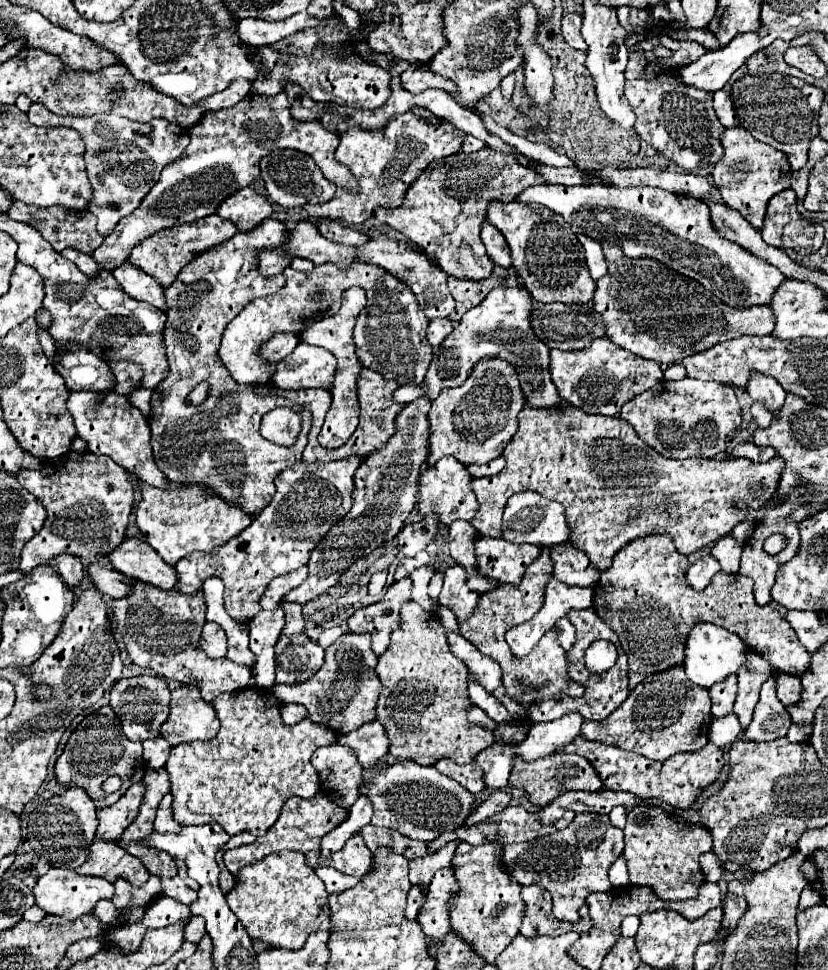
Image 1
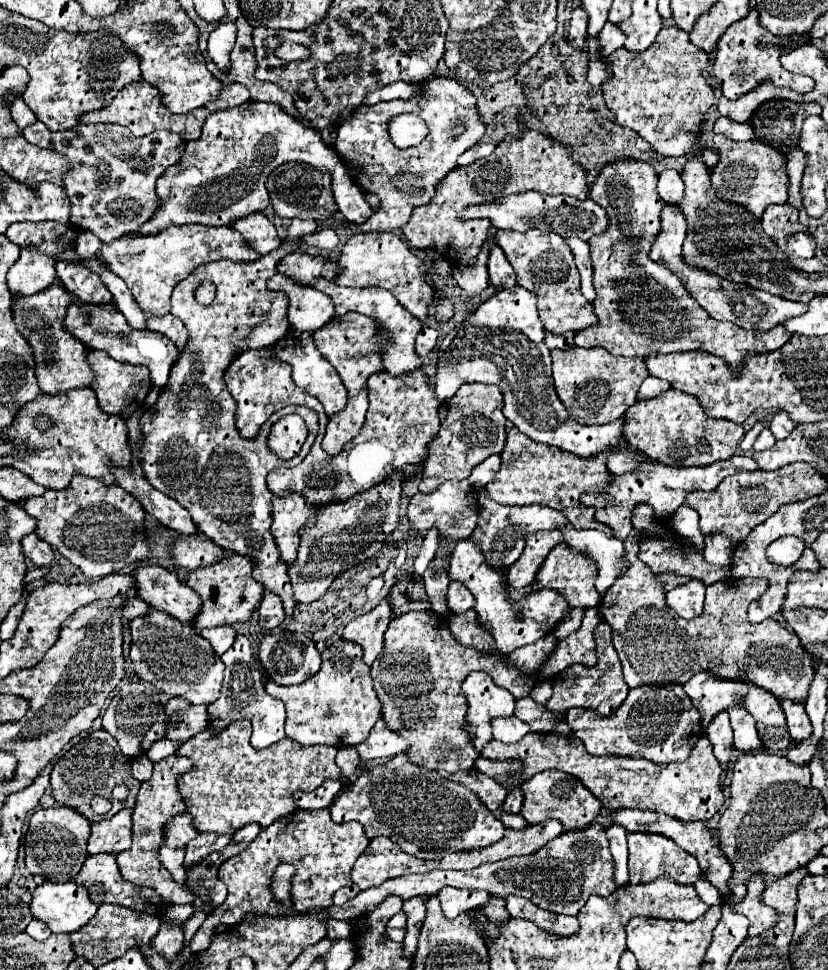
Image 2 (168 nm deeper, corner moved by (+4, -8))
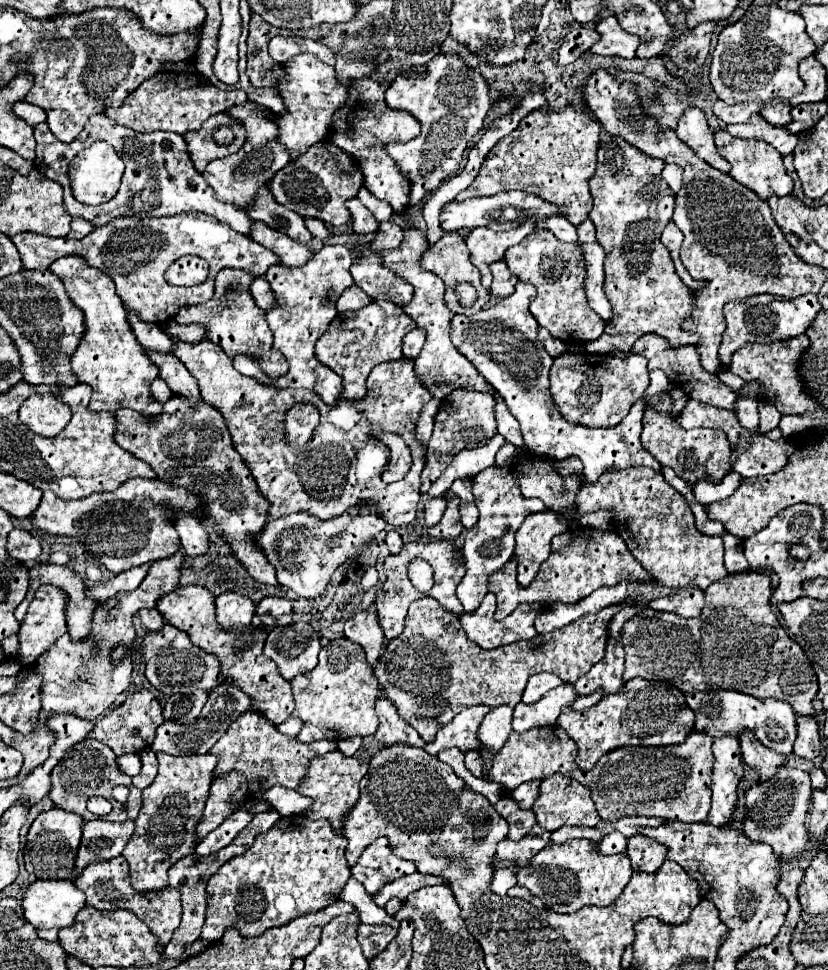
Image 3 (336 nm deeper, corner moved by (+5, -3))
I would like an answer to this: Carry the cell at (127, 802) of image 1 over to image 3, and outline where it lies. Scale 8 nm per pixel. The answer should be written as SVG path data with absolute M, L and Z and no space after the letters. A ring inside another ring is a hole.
M108 820L86 822L70 880L76 880L76 874L80 874L82 868L86 868L92 862L112 860L112 858L120 856L132 834L134 834L132 820L128 820L124 824L116 824L116 822L108 822Z

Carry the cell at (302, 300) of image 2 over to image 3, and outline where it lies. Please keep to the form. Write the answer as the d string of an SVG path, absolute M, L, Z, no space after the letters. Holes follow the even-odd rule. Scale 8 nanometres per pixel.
M256 278L256 280L250 284L250 294L252 294L254 302L256 302L262 310L276 306L276 298L274 298L274 294L272 294L272 290L270 290L270 286L268 286L268 282L266 282L264 278Z

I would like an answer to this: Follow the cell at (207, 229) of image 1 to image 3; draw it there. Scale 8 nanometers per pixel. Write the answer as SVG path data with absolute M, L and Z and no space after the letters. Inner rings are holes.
M186 212L176 216L164 216L164 218L142 218L142 220L116 218L102 228L94 228L82 240L48 238L34 232L16 234L10 240L16 244L26 270L48 270L48 266L56 258L68 254L78 254L86 258L90 266L102 270L114 280L116 294L122 298L126 310L136 312L136 316L142 322L152 322L152 324L162 324L166 320L172 320L182 306L202 304L210 300L214 294L216 274L222 268L238 268L258 278L264 276L270 266L280 264L280 258L272 254L272 250L262 248L258 242L232 230L228 224L216 218L212 220L198 212ZM102 252L104 252L104 264L102 264ZM186 254L206 258L206 262L210 264L210 278L204 284L192 288L170 286L164 280L164 272L172 262L176 262L180 256Z

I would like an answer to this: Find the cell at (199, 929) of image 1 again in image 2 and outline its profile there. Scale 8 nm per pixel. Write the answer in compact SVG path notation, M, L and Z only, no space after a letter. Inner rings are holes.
M297 809L289 817L279 817L273 825L263 829L257 839L239 855L227 859L219 867L219 879L227 885L227 899L223 905L219 905L197 929L195 937L191 939L189 947L191 953L203 951L209 947L209 941L213 937L213 929L217 925L235 925L243 919L247 911L257 911L261 915L277 917L281 915L277 901L271 895L269 883L273 869L277 863L285 861L295 867L295 875L291 879L293 889L291 897L297 907L297 911L309 911L311 907L329 907L331 905L331 895L345 887L351 885L351 869L357 861L357 857L367 849L369 839L365 837L365 831L357 821L349 821L345 825L337 825L329 809L317 809L317 811L307 811L307 809Z

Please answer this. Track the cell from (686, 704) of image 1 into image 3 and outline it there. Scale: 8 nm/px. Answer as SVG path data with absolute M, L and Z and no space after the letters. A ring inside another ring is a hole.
M634 678L624 684L616 694L606 694L596 706L582 712L564 708L558 718L558 726L576 742L576 764L582 770L592 770L598 758L616 748L634 746L668 746L680 744L688 732L694 730L694 712L688 708L684 694L672 684L652 682L646 678Z

